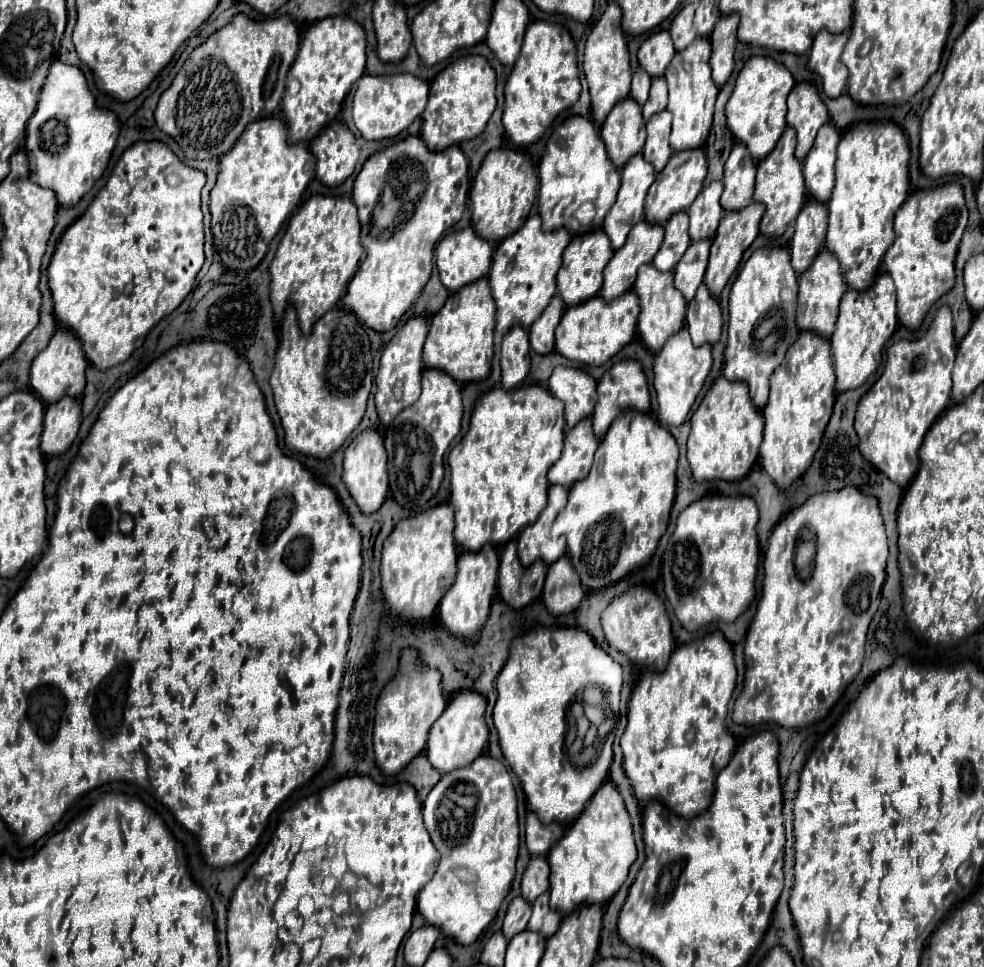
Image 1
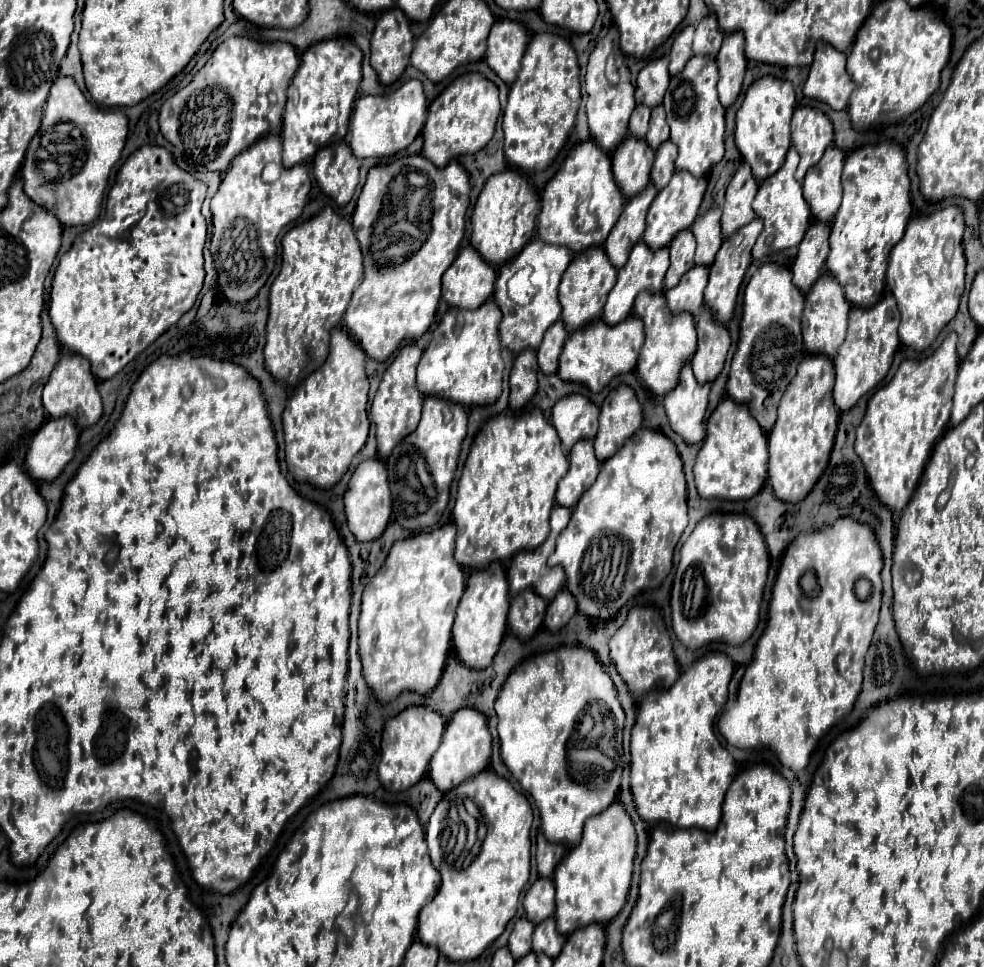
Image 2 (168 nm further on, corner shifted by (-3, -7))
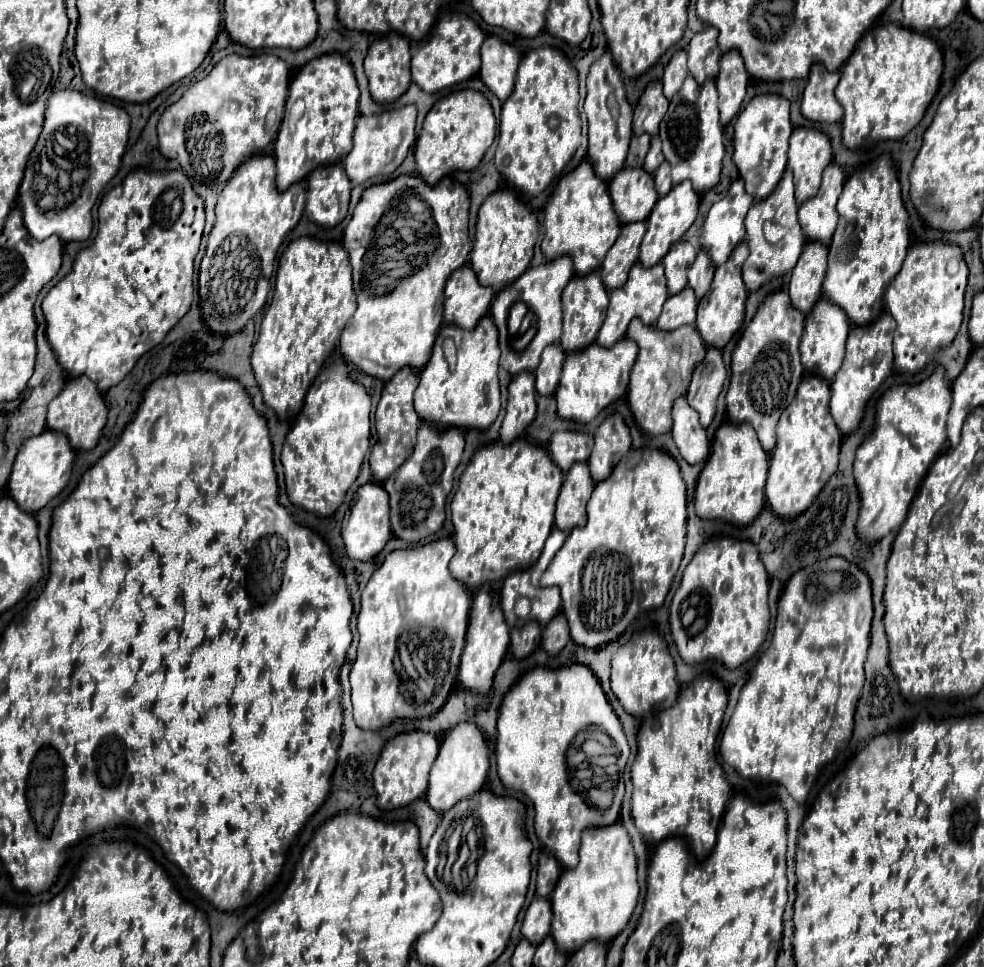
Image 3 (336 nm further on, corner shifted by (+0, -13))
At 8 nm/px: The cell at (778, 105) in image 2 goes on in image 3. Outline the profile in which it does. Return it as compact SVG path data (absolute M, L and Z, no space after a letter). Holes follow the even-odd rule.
M756 95L734 123L734 163L746 183L746 191L756 199L766 199L786 169L788 139L792 133L790 101L780 95Z

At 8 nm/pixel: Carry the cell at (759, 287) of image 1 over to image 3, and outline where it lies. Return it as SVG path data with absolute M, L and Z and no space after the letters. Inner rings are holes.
M776 291L758 307L732 353L732 379L726 393L728 419L732 425L752 425L766 453L776 445L776 423L784 407L792 403L804 375L798 351L802 331L804 315L790 305L786 291Z

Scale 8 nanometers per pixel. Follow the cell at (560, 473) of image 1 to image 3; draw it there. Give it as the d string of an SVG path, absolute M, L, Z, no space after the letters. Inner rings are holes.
M576 463L564 477L564 485L556 503L556 527L562 531L572 531L574 527L584 527L588 521L586 503L594 491L594 481L590 477L586 463Z

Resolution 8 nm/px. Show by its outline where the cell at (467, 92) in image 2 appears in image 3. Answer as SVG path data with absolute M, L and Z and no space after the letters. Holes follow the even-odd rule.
M474 89L450 93L448 97L434 103L434 107L430 109L430 113L424 119L424 127L422 127L420 137L416 141L418 153L414 149L416 175L420 175L428 185L436 185L442 177L446 177L454 171L472 171L482 161L482 157L484 157L486 149L492 145L494 137L496 137L496 119L494 119L494 113L492 113L488 99L480 91L474 91Z

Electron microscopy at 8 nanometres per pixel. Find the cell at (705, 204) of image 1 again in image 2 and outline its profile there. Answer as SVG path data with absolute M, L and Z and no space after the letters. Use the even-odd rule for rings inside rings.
M711 207L707 213L699 215L691 227L695 239L697 239L697 253L695 253L695 263L697 265L711 265L719 245L723 243L723 233L719 225L719 207Z

